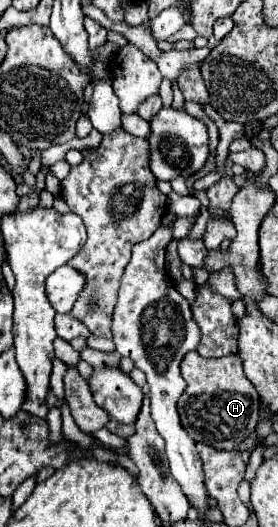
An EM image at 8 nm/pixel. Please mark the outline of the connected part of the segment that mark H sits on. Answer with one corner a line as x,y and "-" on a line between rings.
190,351
180,363
180,371
186,381
186,391
178,401
178,413
182,427
194,441
232,451
250,433
254,433
260,421
260,399
254,385
246,379
238,355
202,359
196,351

